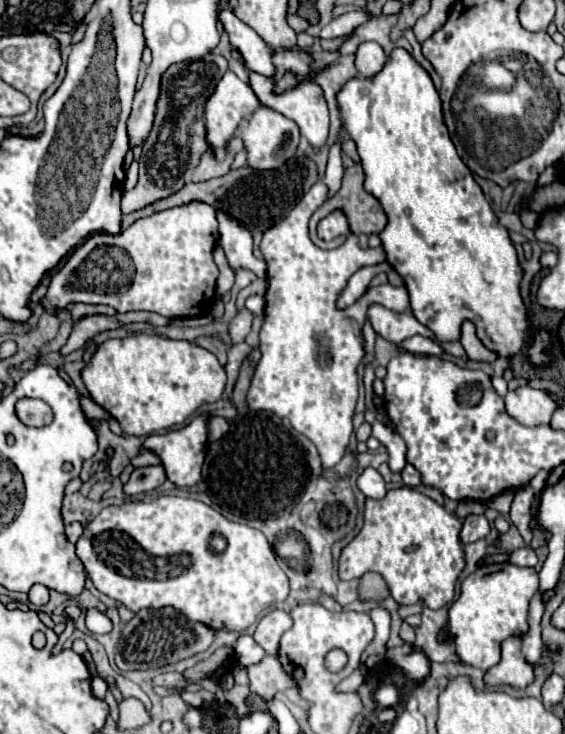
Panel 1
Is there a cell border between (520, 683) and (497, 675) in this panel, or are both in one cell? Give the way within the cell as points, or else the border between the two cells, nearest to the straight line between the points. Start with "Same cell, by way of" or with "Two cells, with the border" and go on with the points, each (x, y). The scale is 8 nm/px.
Same cell, by way of (512, 673)

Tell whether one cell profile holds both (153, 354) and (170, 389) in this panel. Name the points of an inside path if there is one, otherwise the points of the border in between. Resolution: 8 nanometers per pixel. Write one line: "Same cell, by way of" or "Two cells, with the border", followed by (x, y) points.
Same cell, by way of (154, 374)

